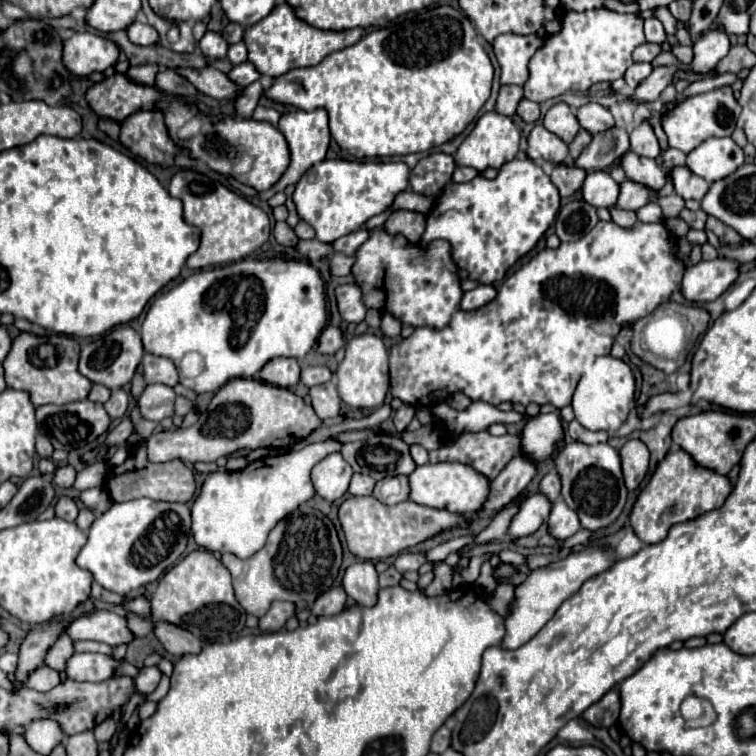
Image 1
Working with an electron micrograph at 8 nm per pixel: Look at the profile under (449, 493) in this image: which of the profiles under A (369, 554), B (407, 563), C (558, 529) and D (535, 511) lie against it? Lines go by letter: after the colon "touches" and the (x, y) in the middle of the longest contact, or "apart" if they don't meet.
A: touches (434, 508)
B: apart
C: apart
D: apart

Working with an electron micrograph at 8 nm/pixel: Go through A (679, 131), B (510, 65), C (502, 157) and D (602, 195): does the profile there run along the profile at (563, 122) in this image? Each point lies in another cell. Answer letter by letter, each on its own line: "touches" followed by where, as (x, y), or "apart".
A: apart
B: apart
C: apart
D: apart

